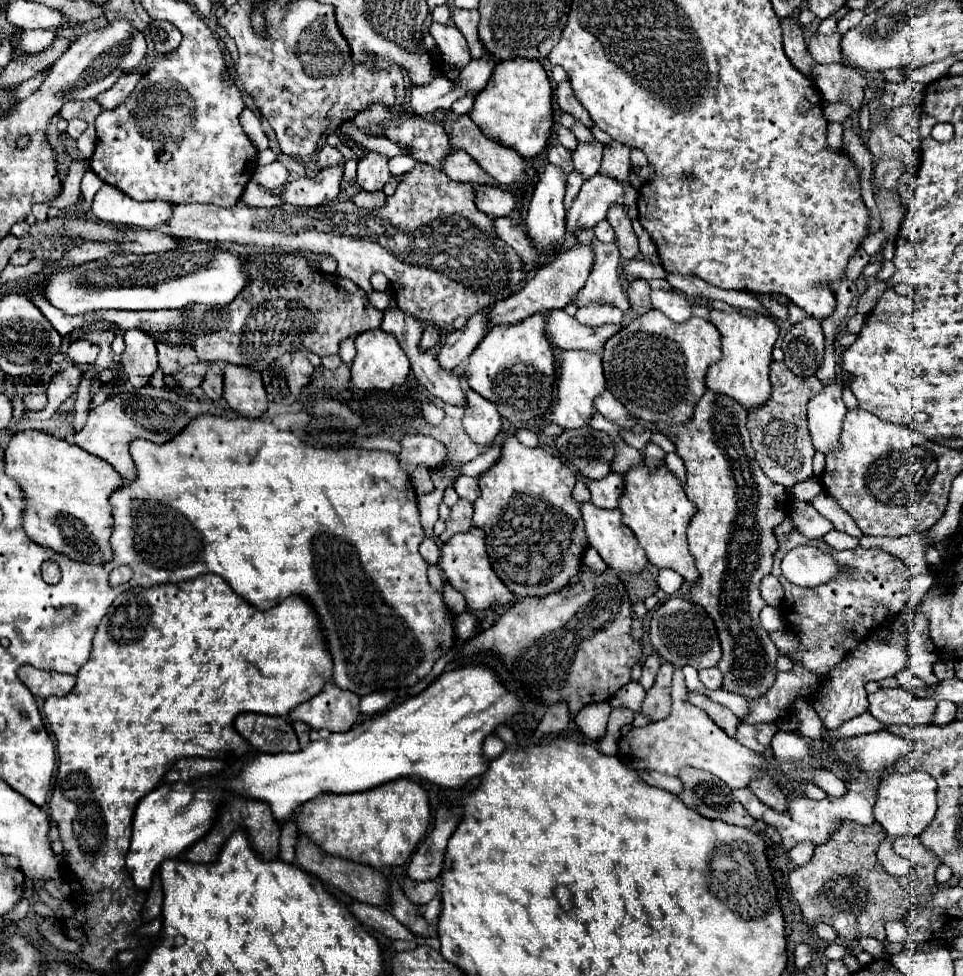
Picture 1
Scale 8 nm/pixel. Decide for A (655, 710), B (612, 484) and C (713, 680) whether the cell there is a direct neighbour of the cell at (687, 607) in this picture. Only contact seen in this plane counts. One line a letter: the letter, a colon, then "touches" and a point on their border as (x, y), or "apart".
A: touches (669, 662)
B: apart
C: touches (708, 667)

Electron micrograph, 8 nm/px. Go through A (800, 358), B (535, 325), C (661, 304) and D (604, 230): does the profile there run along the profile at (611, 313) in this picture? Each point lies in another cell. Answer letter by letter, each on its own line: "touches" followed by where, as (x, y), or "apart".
A: apart
B: apart
C: apart
D: apart

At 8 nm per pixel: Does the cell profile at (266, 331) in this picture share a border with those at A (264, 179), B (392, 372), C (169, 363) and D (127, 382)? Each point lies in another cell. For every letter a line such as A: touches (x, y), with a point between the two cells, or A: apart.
A: apart
B: touches (366, 330)
C: touches (181, 345)
D: touches (142, 330)

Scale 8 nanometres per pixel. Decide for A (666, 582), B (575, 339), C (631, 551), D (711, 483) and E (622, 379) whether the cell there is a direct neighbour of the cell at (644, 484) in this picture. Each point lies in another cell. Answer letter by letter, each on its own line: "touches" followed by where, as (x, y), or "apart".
A: touches (675, 572)
B: apart
C: touches (633, 534)
D: touches (686, 534)
E: apart

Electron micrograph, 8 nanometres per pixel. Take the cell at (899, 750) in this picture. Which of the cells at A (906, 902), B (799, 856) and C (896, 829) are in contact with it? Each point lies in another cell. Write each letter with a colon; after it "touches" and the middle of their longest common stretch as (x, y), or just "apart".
A: touches (840, 824)
B: touches (802, 842)
C: touches (875, 795)

